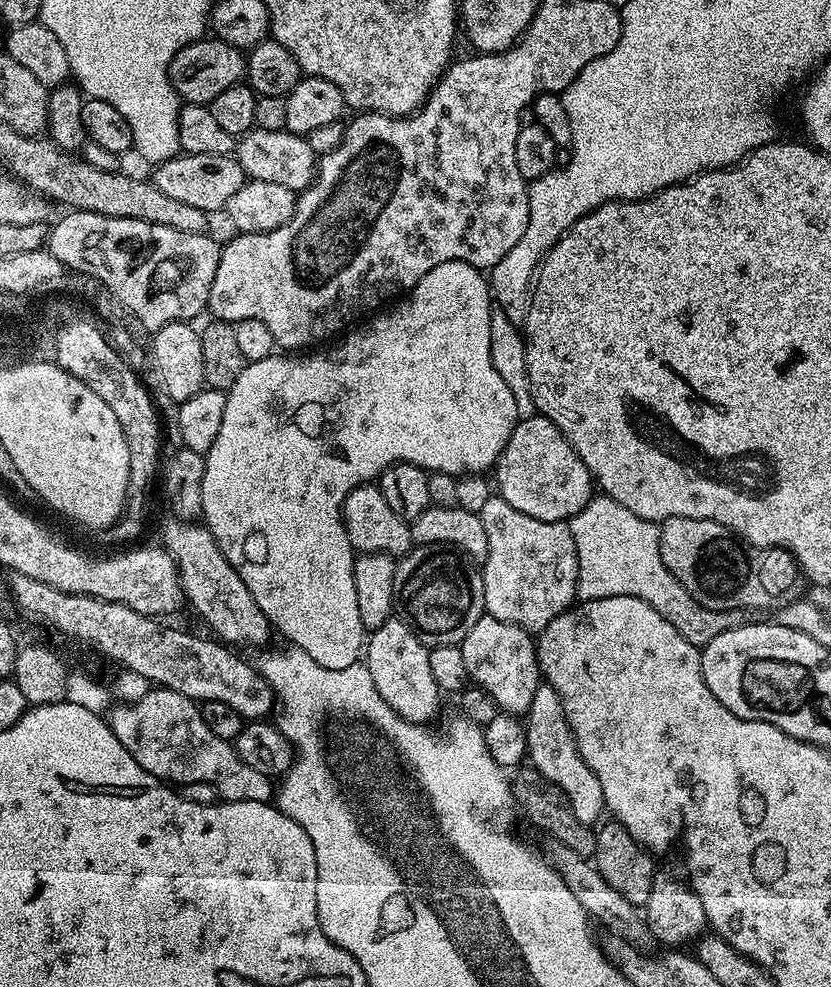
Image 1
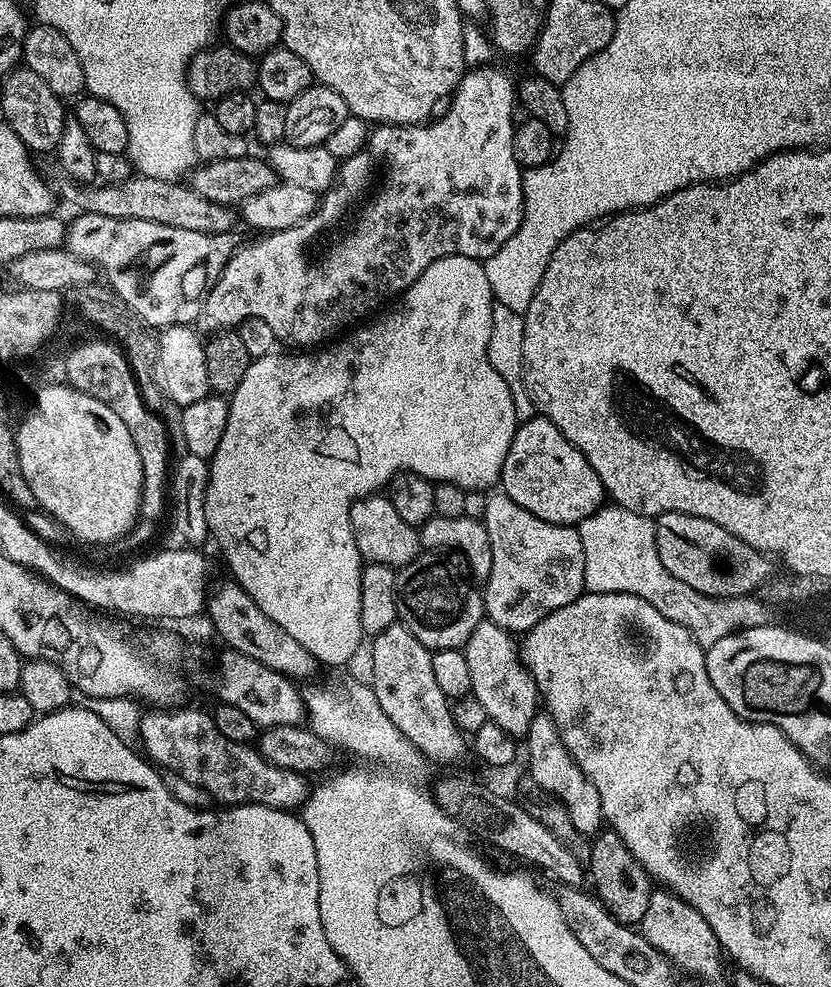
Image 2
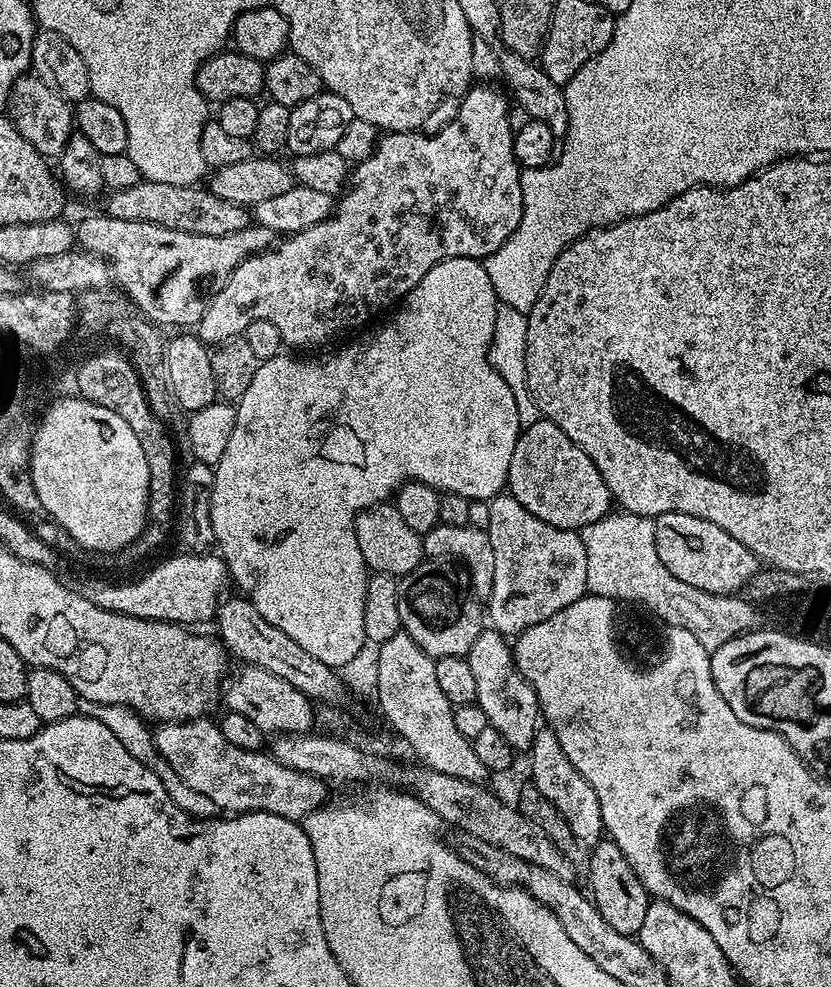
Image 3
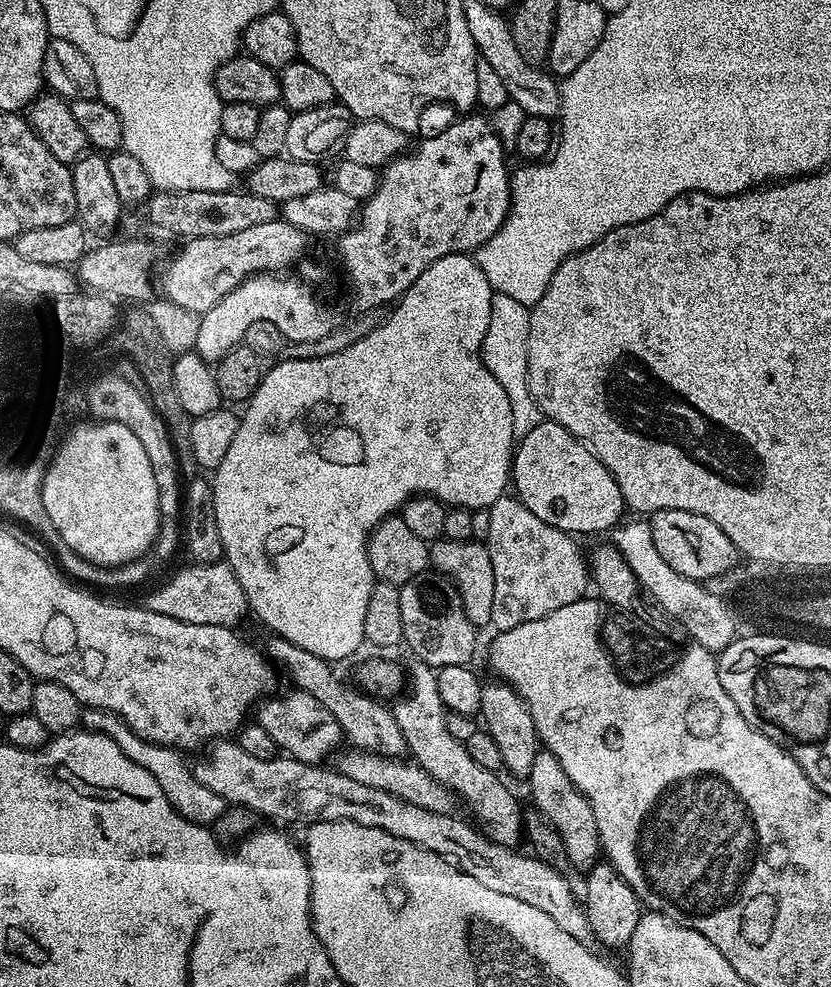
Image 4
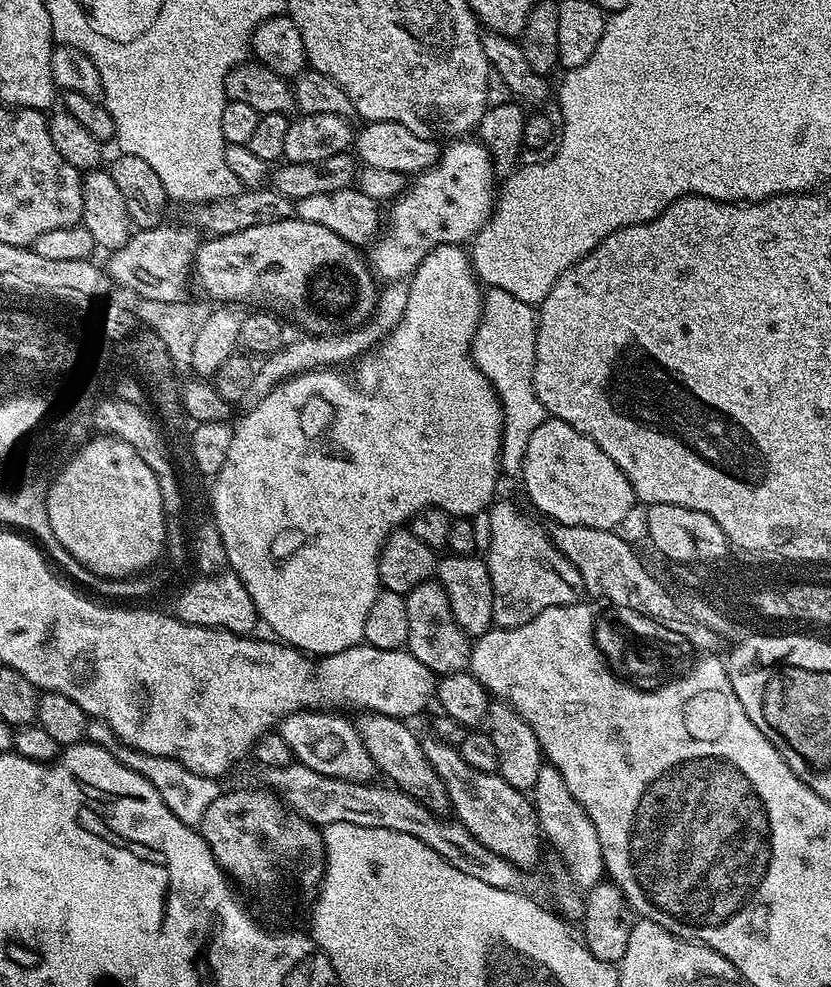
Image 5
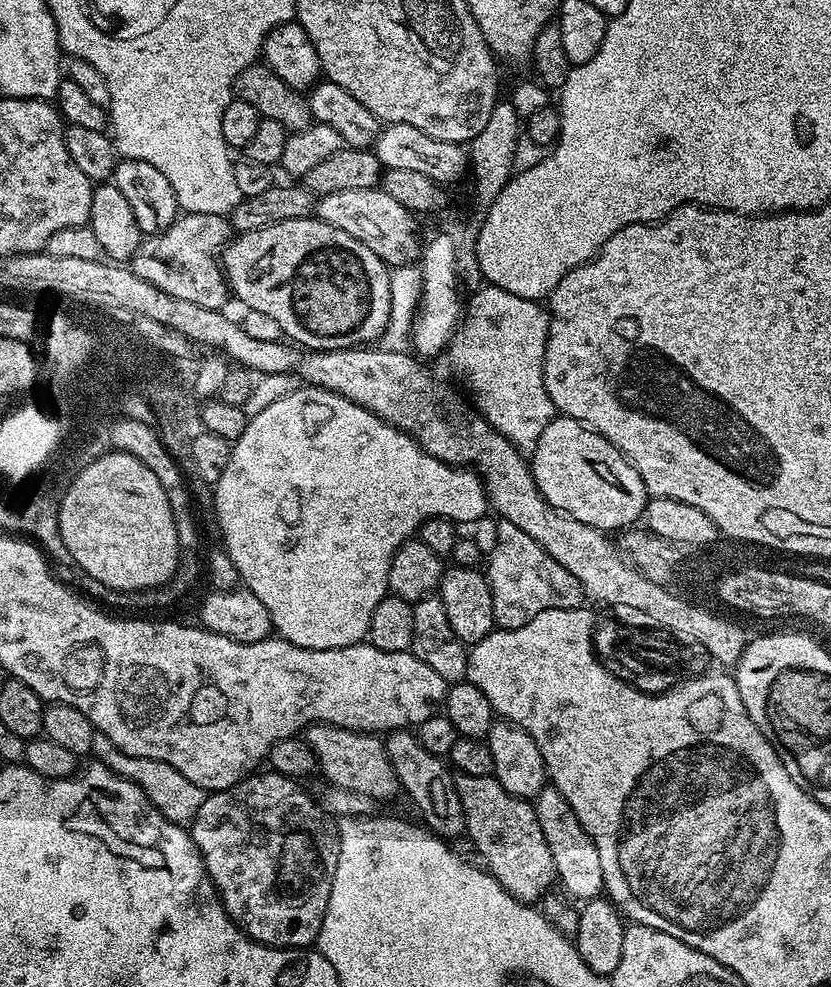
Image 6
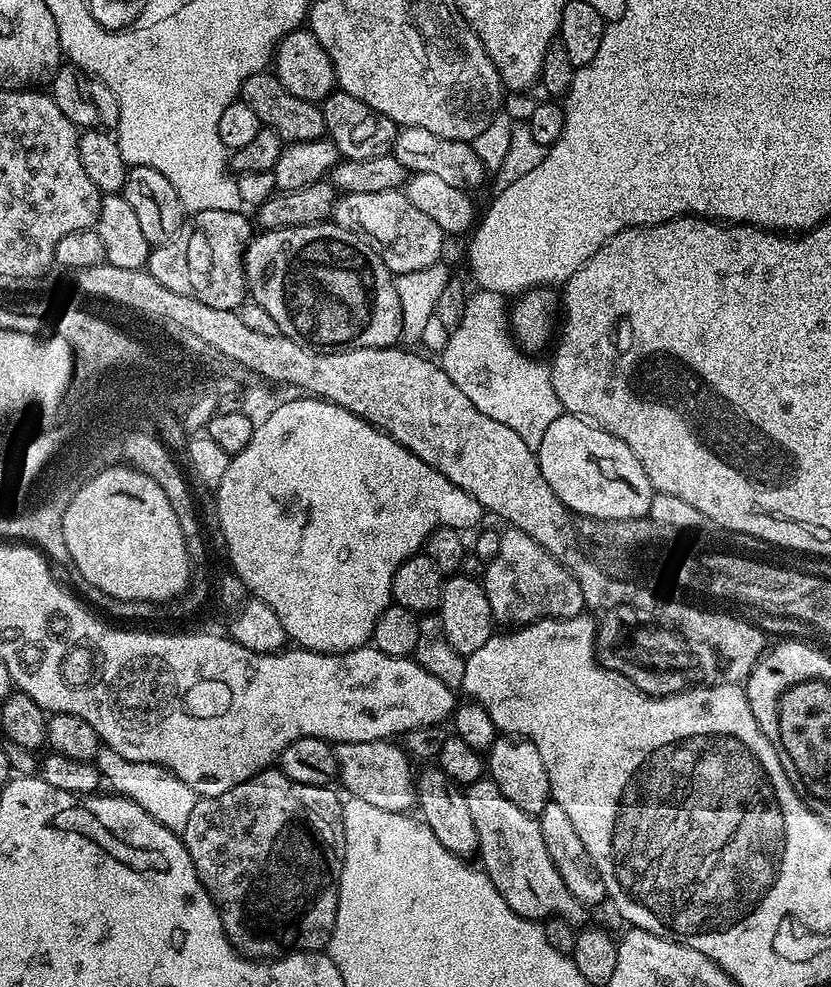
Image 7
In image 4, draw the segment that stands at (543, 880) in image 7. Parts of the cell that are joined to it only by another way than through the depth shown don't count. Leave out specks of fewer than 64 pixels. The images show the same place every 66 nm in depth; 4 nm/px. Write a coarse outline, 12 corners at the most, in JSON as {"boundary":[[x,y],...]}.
{"boundary":[[407,665],[391,709],[407,755],[516,848],[515,794],[450,734],[434,669]]}

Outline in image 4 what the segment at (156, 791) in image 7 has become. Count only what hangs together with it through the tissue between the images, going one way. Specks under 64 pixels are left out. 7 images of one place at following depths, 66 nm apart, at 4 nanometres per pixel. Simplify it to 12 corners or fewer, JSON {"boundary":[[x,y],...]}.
{"boundary":[[84,708],[80,724],[101,732],[130,762],[154,774],[185,820],[212,826],[219,799],[165,744],[138,738],[122,718]]}

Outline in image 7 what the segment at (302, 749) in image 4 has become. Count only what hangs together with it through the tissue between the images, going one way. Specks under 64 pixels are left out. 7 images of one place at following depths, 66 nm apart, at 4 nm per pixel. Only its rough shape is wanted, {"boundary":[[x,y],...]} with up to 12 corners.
{"boundary":[[391,739],[336,744],[343,791],[386,814],[417,807],[413,761]]}

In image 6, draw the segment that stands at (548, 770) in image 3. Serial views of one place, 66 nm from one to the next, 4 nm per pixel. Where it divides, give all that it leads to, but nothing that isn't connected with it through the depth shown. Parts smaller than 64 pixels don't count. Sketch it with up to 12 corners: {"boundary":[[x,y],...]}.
{"boundary":[[534,797],[559,887],[576,902],[604,892],[602,861],[570,802]]}

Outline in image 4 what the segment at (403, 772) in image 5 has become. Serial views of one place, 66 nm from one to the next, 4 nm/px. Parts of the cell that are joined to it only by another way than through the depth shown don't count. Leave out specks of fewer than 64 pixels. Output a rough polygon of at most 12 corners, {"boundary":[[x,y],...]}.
{"boundary":[[273,635],[268,658],[334,714],[353,749],[397,758],[392,709],[329,661]]}

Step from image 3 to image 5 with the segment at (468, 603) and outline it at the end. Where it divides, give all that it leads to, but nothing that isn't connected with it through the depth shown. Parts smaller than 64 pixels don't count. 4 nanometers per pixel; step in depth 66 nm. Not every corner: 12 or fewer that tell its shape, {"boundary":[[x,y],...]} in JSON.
{"boundary":[[433,578],[404,596],[406,650],[437,677],[465,671],[473,641]]}

